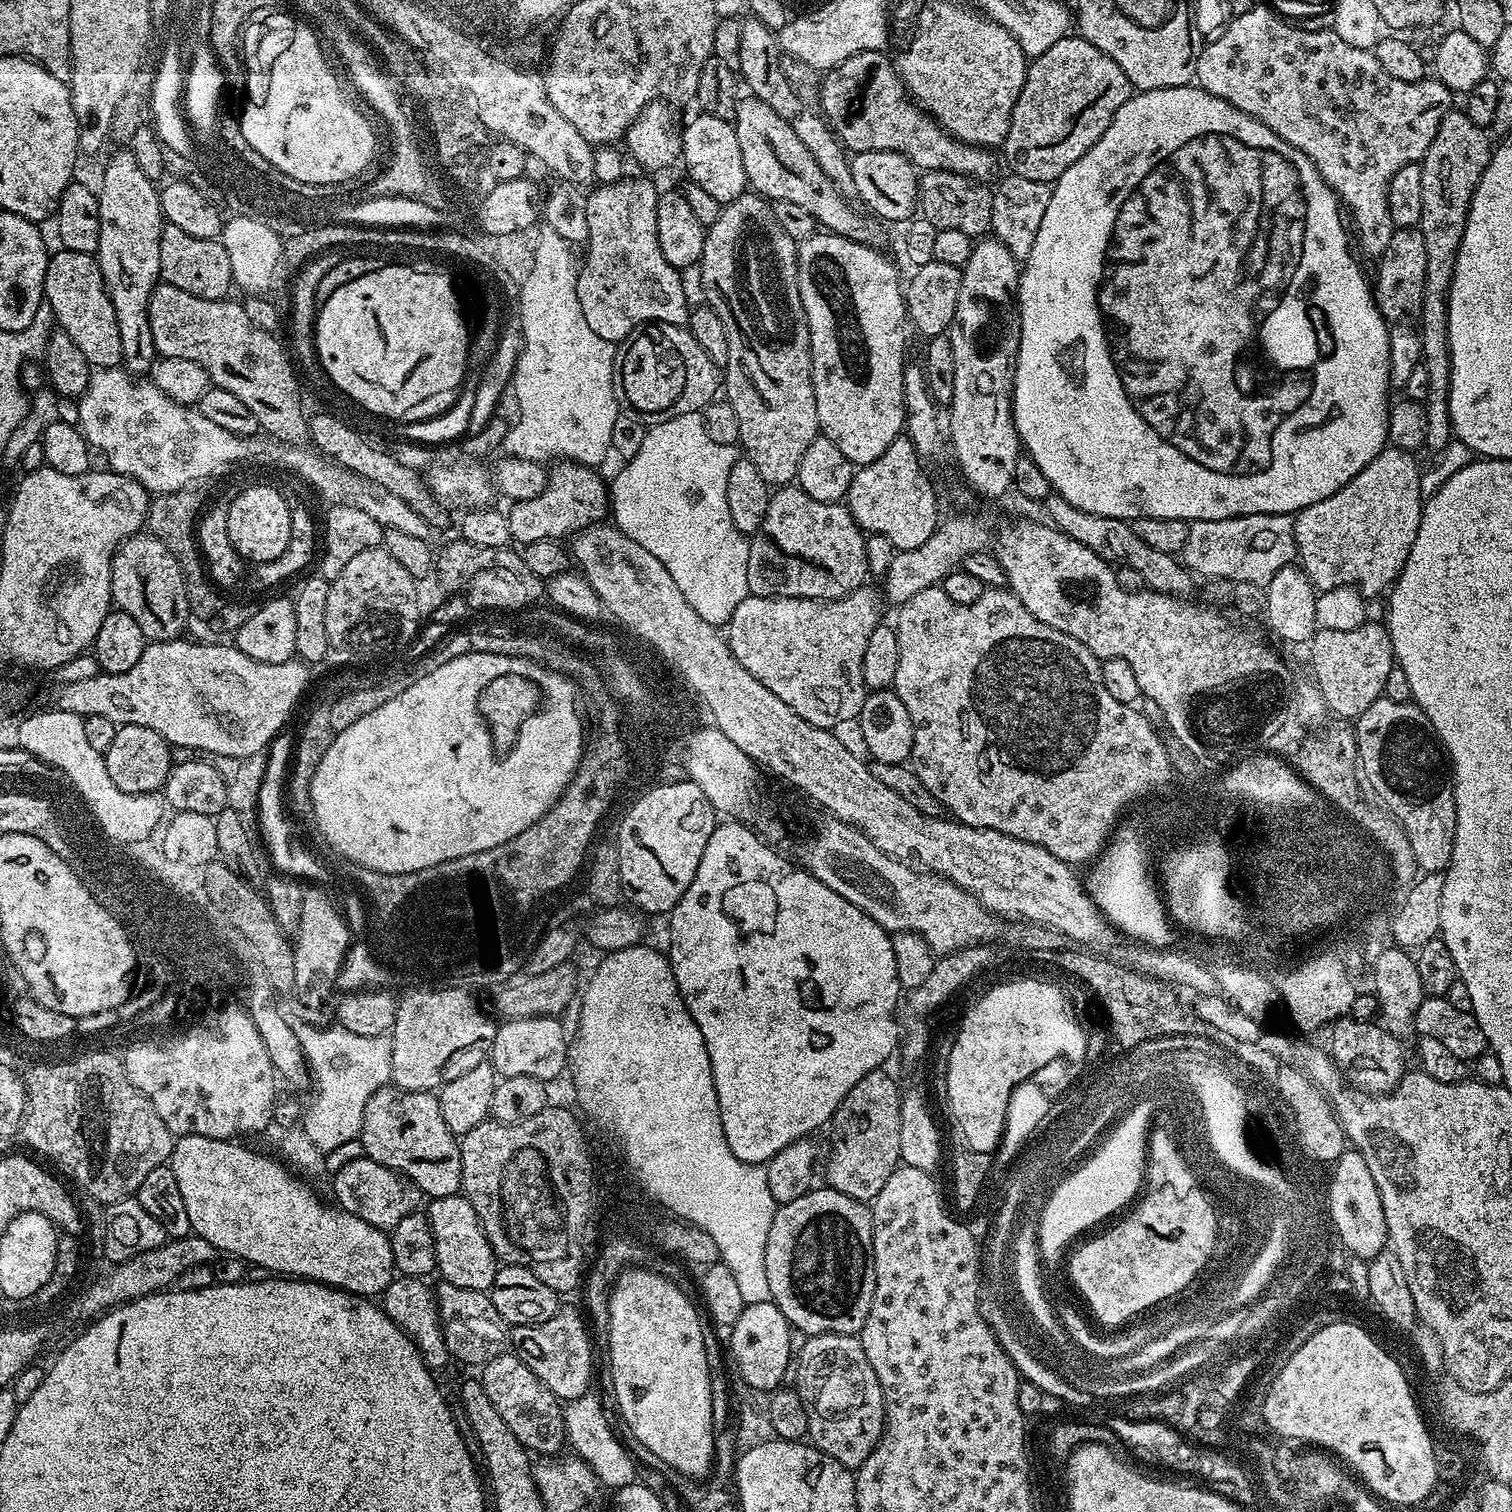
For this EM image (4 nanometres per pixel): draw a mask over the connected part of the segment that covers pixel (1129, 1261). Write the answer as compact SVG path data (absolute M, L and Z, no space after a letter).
M1156 1135L1152 1144L1152 1185L1149 1185L1148 1200L1140 1211L1115 1221L1109 1232L1088 1240L1066 1264L1070 1284L1080 1291L1088 1308L1104 1324L1127 1325L1135 1321L1139 1312L1147 1313L1156 1303L1162 1301L1170 1292L1175 1292L1181 1284L1186 1284L1193 1273L1204 1263L1207 1247L1211 1247L1213 1201L1208 1201L1206 1193L1200 1189L1194 1173L1184 1162L1181 1150L1172 1148L1164 1135Z

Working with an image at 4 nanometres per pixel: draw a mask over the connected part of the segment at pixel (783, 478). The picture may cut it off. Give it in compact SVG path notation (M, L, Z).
M745 191L744 195L734 198L734 202L723 205L718 218L713 224L707 225L704 233L704 249L700 259L702 270L702 286L704 287L704 298L707 307L722 318L722 326L726 326L726 342L730 342L730 358L726 365L726 371L722 376L722 388L728 391L728 404L736 415L736 428L740 431L739 447L743 455L756 467L758 474L769 486L788 486L796 480L798 466L802 462L802 454L806 454L810 442L814 442L817 436L821 435L820 423L818 422L818 406L814 398L814 386L812 385L812 353L808 350L808 323L802 310L802 302L798 294L798 268L796 266L796 245L797 241L786 234L778 226L778 222L772 213L771 203L765 197L751 191Z

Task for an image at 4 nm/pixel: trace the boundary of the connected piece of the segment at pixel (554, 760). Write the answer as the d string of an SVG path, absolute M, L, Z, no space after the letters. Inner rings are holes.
M473 650L461 656L450 658L450 662L443 662L442 666L438 667L438 670L433 670L430 674L426 674L426 678L418 678L418 682L414 683L414 686L407 687L405 693L399 694L396 698L390 698L390 702L386 702L383 706L378 706L378 710L370 710L370 714L366 714L366 718L358 718L358 722L346 726L346 730L333 735L332 745L328 747L326 754L322 754L322 762L316 764L316 769L312 771L312 781L310 782L310 802L312 803L310 815L316 819L316 828L320 831L321 838L338 855L345 856L348 860L353 860L353 865L369 868L372 872L399 875L407 871L422 871L427 868L436 869L442 862L453 860L454 858L462 858L466 854L478 854L478 850L490 850L494 846L498 846L502 842L522 834L522 830L534 826L534 822L542 819L556 805L561 794L564 793L564 789L572 783L574 777L581 771L581 760L586 753L586 743L584 744L584 720L580 717L580 704L576 701L576 692L578 693L577 685L565 673L555 672L542 663L529 660L526 656L507 656L506 654Z

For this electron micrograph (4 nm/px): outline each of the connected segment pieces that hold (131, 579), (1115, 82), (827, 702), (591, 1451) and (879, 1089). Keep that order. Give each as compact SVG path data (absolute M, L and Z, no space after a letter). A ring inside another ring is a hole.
M141 530L132 535L130 538L124 540L123 543L121 543L119 547L116 548L112 555L111 562L111 592L113 603L117 606L117 609L119 611L129 613L130 616L134 618L134 622L136 622L142 629L142 634L145 638L145 641L151 643L156 643L158 641L172 641L179 639L183 635L182 630L185 628L187 620L190 620L191 615L189 610L188 591L185 589L184 575L181 572L181 566L179 562L177 562L177 559L174 558L174 554L171 554L169 547L152 533L146 530Z
M1079 34L1063 36L1046 54L1035 57L1029 63L1026 82L1022 86L1022 94L1018 94L1018 102L1010 118L1010 130L1002 145L1002 160L1008 164L1015 175L1030 178L1034 182L1051 185L1067 168L1074 166L1102 134L1106 134L1106 126L1118 114L1118 110L1134 95L1132 83L1122 74L1122 66L1114 62L1098 46Z
M868 586L855 588L841 600L807 600L801 596L753 596L749 594L732 611L726 625L726 639L734 658L766 690L778 694L790 710L819 728L839 729L839 724L859 717L866 689L862 682L862 653L866 641L881 623L880 604Z
M595 1394L567 1401L563 1405L563 1410L564 1434L570 1448L572 1444L571 1451L588 1463L590 1470L605 1489L615 1490L637 1479L636 1464L632 1461L631 1454L624 1449L623 1442L616 1437L616 1432L612 1429L612 1424Z
M884 1070L867 1072L846 1094L846 1098L838 1106L835 1116L830 1121L832 1128L832 1149L828 1152L828 1161L824 1164L824 1176L827 1187L838 1190L850 1198L861 1202L871 1202L876 1199L878 1190L886 1186L890 1174L901 1163L899 1154L899 1114L902 1088L896 1085L896 1080L892 1076L887 1076Z

